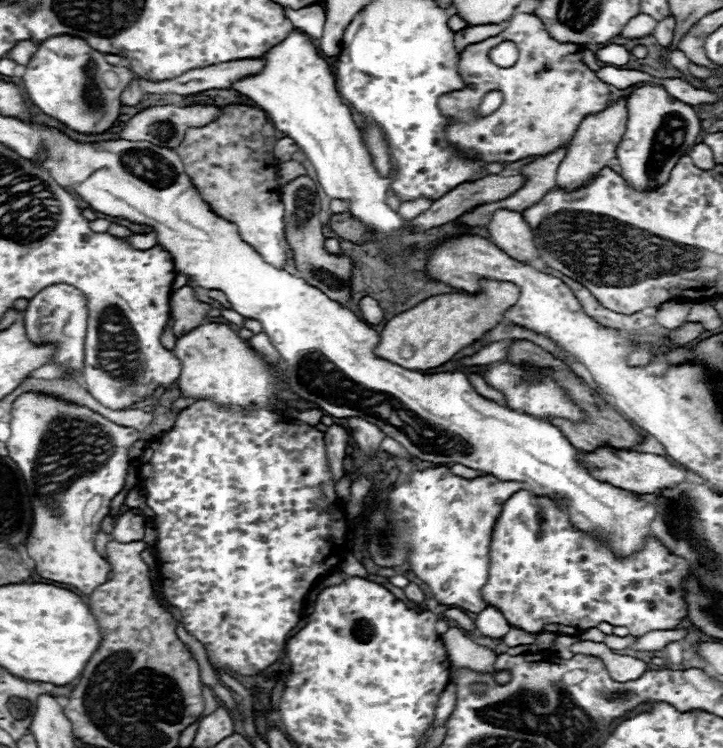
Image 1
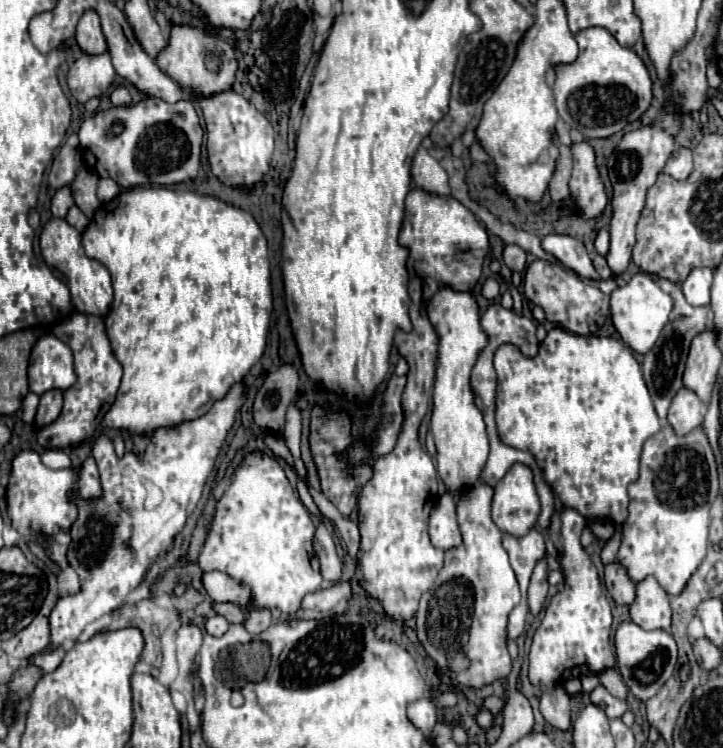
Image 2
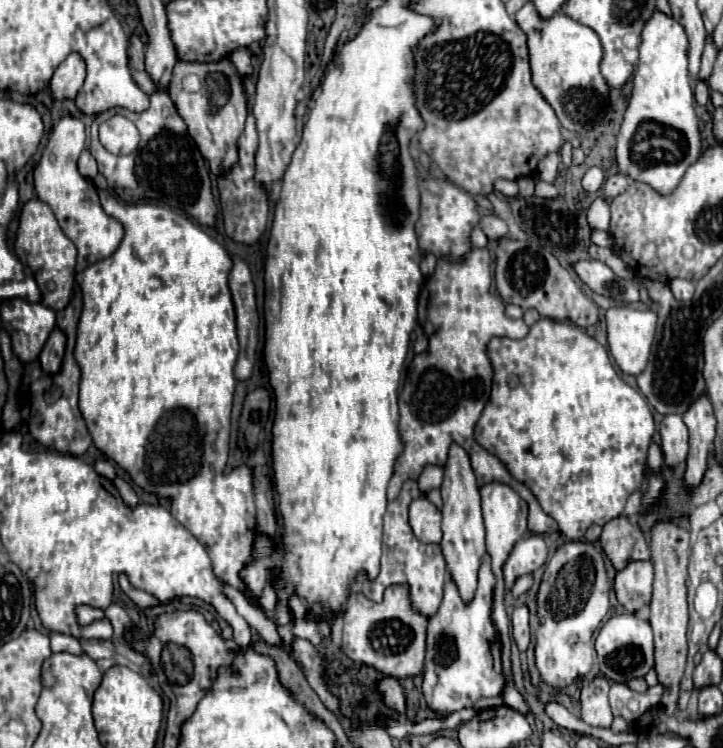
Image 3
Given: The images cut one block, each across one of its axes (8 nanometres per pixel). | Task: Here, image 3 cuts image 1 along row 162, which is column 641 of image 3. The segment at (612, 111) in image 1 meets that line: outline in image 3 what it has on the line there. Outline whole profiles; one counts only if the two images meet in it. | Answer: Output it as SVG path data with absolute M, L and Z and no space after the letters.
M648 560L628 562L628 566L616 572L614 578L614 592L618 602L628 610L636 612L650 604L652 598L652 578L654 568Z

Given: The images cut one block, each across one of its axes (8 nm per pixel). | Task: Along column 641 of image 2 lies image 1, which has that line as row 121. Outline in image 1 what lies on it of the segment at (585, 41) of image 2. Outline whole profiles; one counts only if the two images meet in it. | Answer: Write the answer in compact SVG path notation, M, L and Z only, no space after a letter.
M58 36L38 44L38 52L26 64L22 80L30 102L44 114L56 118L74 132L102 134L110 130L120 116L120 94L130 82L130 72L128 68L108 64L104 54L92 50L86 40Z

